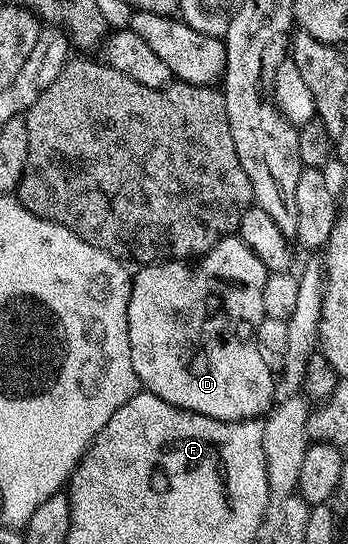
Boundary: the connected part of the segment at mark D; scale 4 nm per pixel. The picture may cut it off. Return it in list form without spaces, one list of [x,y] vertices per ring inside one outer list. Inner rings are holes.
[[[237,234],[227,235],[207,255],[194,262],[159,261],[139,266],[132,275],[128,301],[128,345],[132,349],[132,369],[136,369],[139,384],[156,397],[168,401],[168,405],[192,413],[200,413],[204,417],[212,417],[220,421],[244,421],[265,416],[276,399],[275,372],[270,371],[268,365],[264,365],[258,348],[258,327],[266,318],[264,285],[267,274],[264,261],[260,261],[260,257],[256,257],[256,253],[252,253],[252,249],[248,249],[248,245],[244,245],[244,241],[238,238]]]

